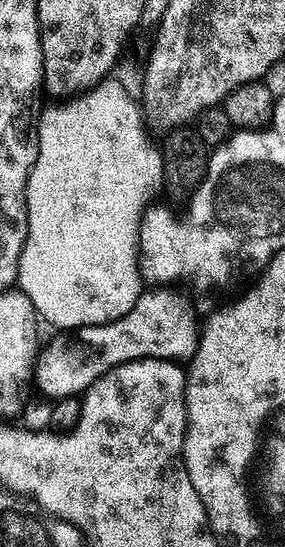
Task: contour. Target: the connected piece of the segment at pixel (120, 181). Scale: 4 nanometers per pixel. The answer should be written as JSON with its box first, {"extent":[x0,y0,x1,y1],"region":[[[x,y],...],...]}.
{"extent":[16,76,164,332],"region":[[[109,76],[104,79],[103,82],[96,83],[95,86],[89,86],[83,92],[77,93],[75,96],[69,97],[67,100],[60,100],[57,106],[48,106],[44,111],[41,109],[38,114],[38,125],[35,127],[34,133],[36,136],[36,159],[34,160],[34,168],[30,172],[28,177],[28,187],[26,188],[26,200],[28,201],[28,235],[24,241],[24,247],[20,253],[20,267],[16,273],[16,281],[18,283],[18,289],[21,290],[26,296],[30,296],[30,304],[34,304],[37,315],[41,319],[44,318],[52,326],[57,326],[56,330],[60,332],[78,331],[83,326],[88,325],[104,325],[110,321],[116,321],[120,317],[124,316],[126,312],[130,312],[134,307],[135,302],[138,300],[142,293],[142,279],[140,276],[140,222],[144,219],[144,212],[149,206],[153,205],[154,199],[152,198],[156,194],[156,189],[161,189],[164,186],[164,156],[159,147],[152,147],[148,143],[148,138],[144,132],[144,121],[141,107],[138,105],[137,99],[128,95],[128,90],[120,82],[115,82],[115,77]]]}

